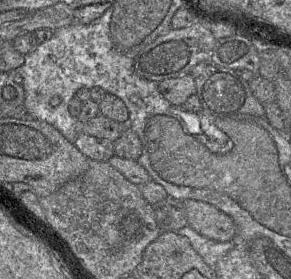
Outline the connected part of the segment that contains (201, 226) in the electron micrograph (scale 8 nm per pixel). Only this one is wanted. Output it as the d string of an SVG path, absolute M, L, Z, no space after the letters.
M183 200L188 225L199 234L219 242L231 241L236 234L233 219L214 205L194 200Z

